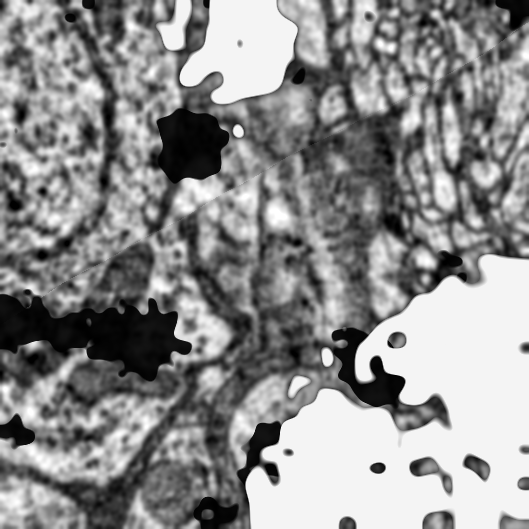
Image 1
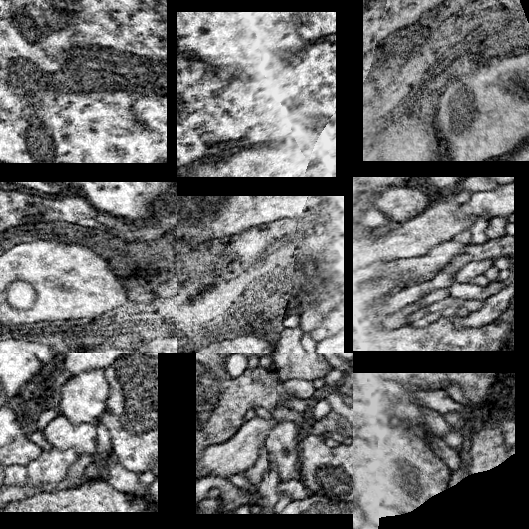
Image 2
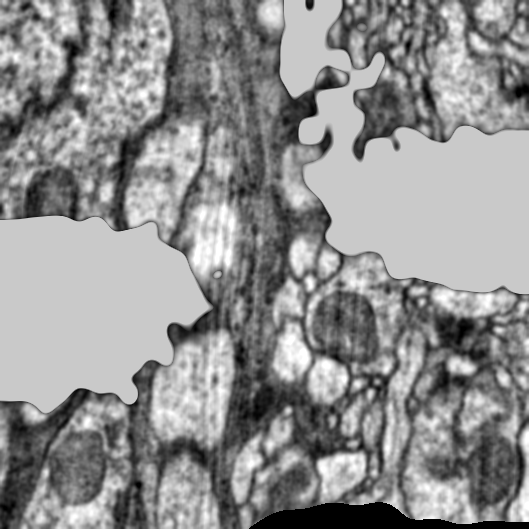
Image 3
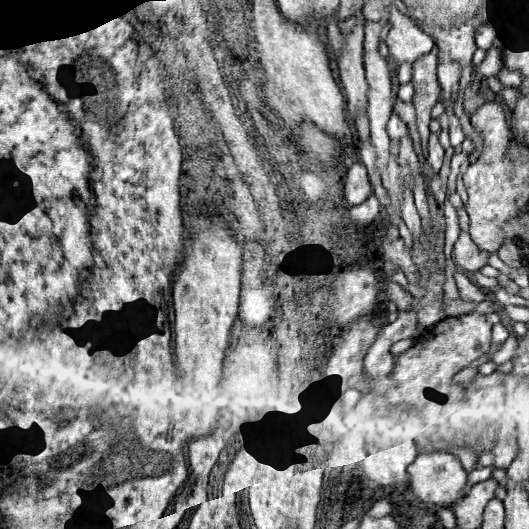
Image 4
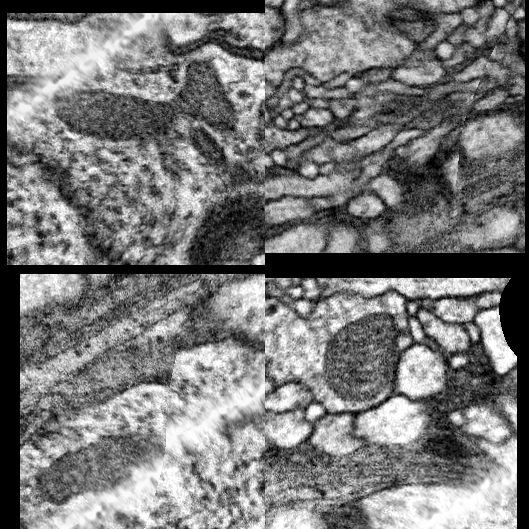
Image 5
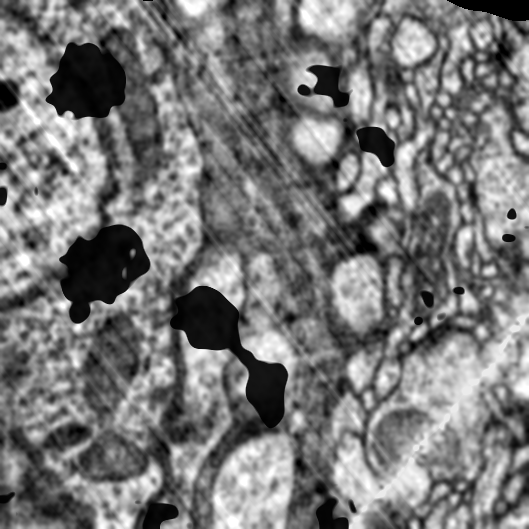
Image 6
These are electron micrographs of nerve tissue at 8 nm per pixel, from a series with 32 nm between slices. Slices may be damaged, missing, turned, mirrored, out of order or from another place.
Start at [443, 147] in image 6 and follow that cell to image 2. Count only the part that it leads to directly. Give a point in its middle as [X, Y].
[474, 269]

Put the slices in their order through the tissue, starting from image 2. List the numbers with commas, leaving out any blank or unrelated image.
2, 1, 4, 5, 3, 6

